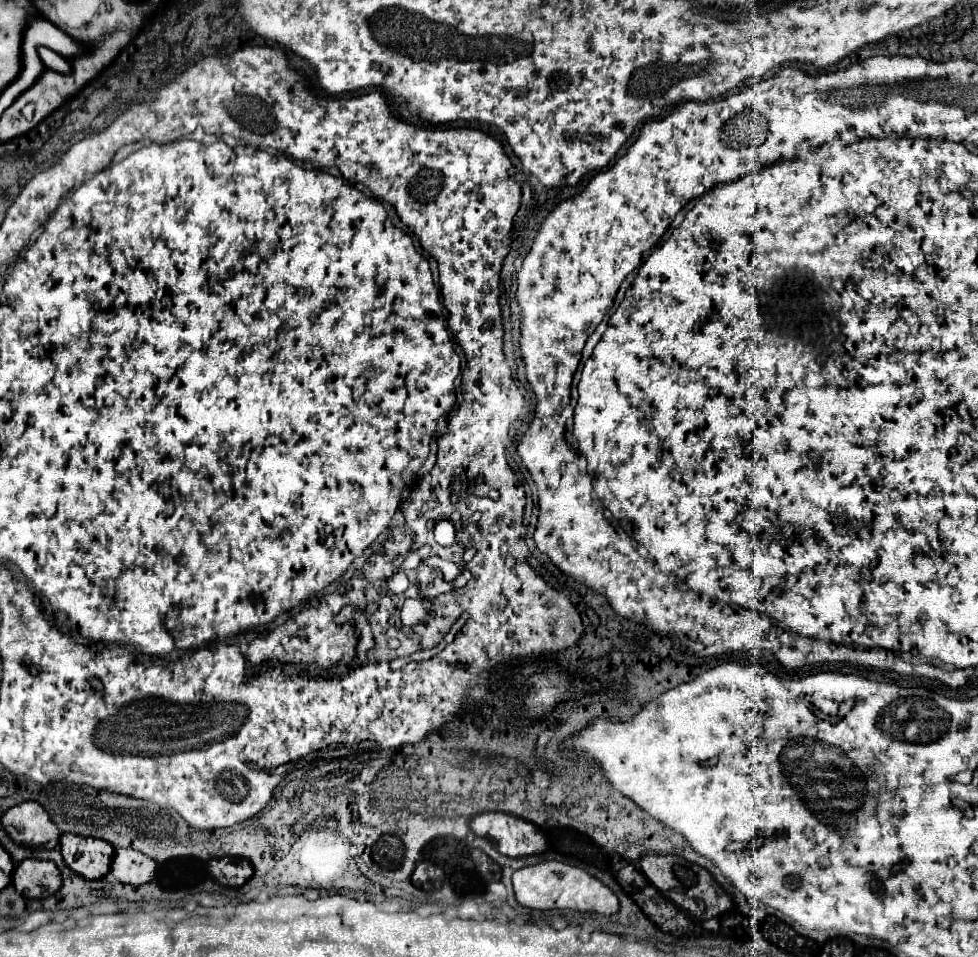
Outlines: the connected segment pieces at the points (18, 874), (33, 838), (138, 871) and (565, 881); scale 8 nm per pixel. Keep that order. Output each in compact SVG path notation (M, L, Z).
M26 859L16 867L12 883L20 895L28 899L44 899L60 889L62 877L54 861Z
M26 801L2 815L2 825L16 843L42 845L54 849L60 843L60 831L50 821L46 809L36 801Z
M116 849L110 871L120 883L144 885L152 881L156 873L156 861L134 849Z
M542 861L524 869L518 869L512 875L516 901L530 909L574 909L574 911L590 911L600 915L612 915L618 911L618 897L602 885L598 879L588 875L578 867L570 867L560 861Z

